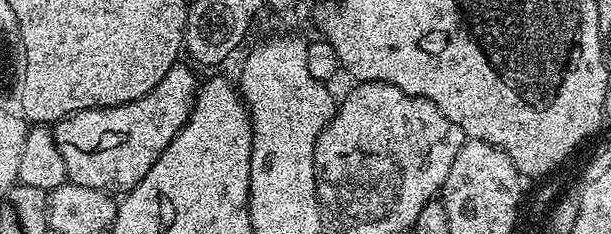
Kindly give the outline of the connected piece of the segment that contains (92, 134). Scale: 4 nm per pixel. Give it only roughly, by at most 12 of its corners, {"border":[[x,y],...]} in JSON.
{"border":[[176,64],[145,96],[54,123],[68,182],[126,192],[187,123]]}

